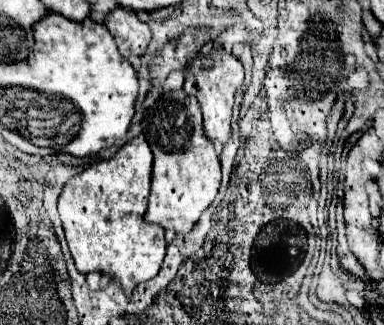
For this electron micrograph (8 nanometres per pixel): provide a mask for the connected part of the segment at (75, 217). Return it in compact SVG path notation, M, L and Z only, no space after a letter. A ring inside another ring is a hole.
M138 135L130 139L112 159L94 163L82 173L74 175L64 185L58 197L58 211L62 217L62 227L64 227L66 241L72 251L78 271L106 273L114 277L126 289L126 293L132 293L132 289L138 283L152 279L158 273L164 253L166 253L166 241L164 241L162 227L146 223L144 219L144 213L148 207L148 195L150 195L150 173L152 173L152 151L144 135Z

